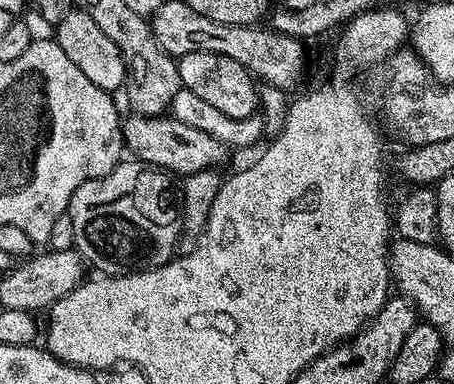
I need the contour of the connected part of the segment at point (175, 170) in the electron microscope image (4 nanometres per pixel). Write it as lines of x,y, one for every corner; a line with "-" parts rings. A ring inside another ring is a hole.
127,114
121,120
122,138
127,152
130,151
139,163
149,163
151,167
160,167
175,176
191,175
197,171
221,168
226,159
228,147
210,136
208,132
182,124
173,117
149,117
147,115

